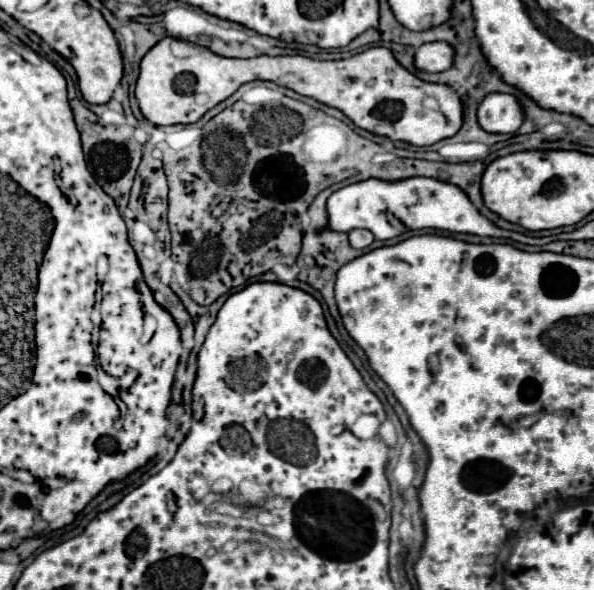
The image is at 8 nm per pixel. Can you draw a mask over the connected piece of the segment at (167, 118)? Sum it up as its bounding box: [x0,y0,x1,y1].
[135,38,463,146]

